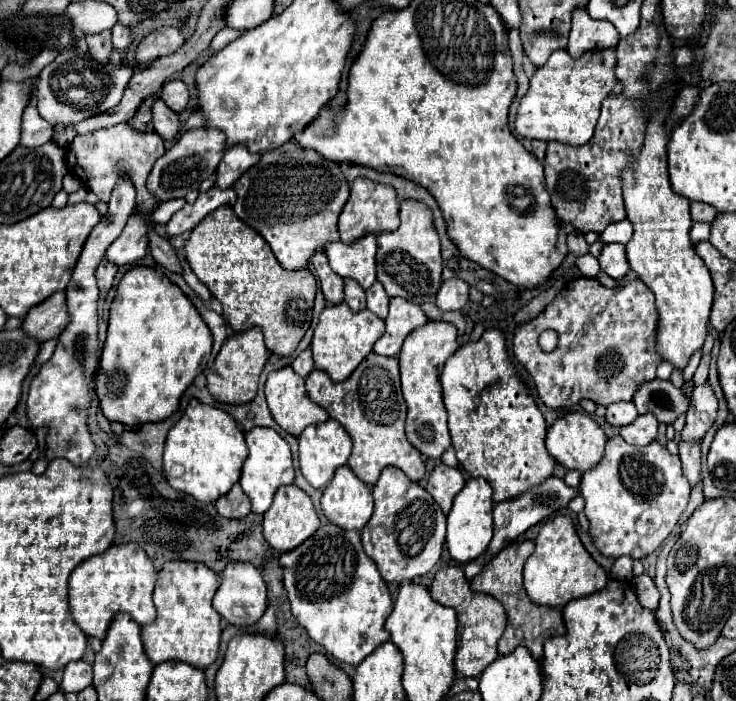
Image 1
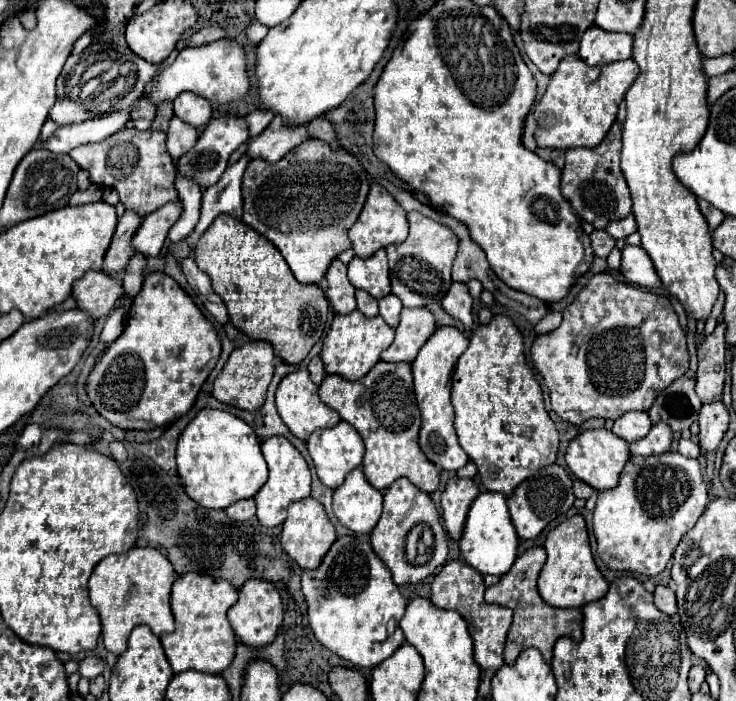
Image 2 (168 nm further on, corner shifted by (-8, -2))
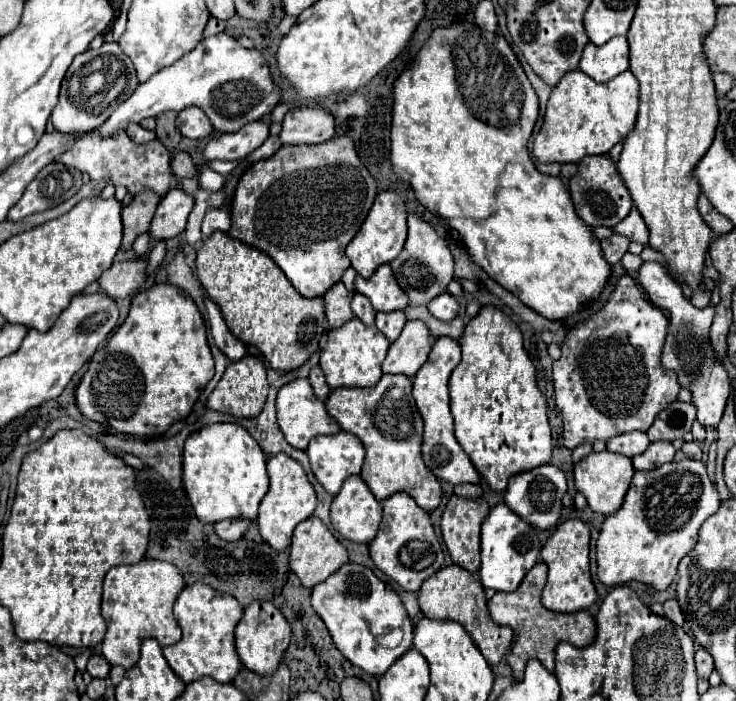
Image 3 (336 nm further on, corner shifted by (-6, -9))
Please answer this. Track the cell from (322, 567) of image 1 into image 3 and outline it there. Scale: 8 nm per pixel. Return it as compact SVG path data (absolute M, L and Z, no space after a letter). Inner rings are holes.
M346 561L332 577L312 587L310 595L312 609L324 619L330 637L338 651L356 667L370 675L384 675L386 669L412 647L412 621L398 597L398 593L384 581L380 581L374 571L360 563ZM390 629L402 629L404 639L394 649L384 649L376 643L376 637L388 633Z

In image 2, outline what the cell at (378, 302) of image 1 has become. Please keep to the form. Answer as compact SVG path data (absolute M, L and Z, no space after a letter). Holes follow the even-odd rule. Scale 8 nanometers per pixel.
M390 294L390 296L384 296L378 304L380 304L380 316L386 320L388 326L396 328L398 326L398 320L400 320L402 302L394 294Z

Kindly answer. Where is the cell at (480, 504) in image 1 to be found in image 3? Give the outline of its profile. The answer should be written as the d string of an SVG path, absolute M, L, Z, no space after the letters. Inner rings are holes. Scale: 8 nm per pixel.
M498 503L490 509L486 519L482 521L480 533L480 569L478 577L484 587L492 587L496 591L514 591L524 579L526 571L540 559L540 539L538 529L512 513L504 503Z

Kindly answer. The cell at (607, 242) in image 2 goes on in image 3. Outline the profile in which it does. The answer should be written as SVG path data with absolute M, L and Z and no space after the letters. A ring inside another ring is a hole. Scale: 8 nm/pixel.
M612 235L612 237L604 239L604 241L600 241L606 263L608 263L608 265L618 263L618 261L622 259L622 255L628 251L628 243L630 243L630 241L628 241L626 237L622 237L622 235Z

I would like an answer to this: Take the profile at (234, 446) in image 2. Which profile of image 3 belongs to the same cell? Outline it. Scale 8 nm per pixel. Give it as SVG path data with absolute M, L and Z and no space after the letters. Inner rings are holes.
M236 423L206 425L194 431L184 443L182 483L202 523L218 523L234 517L256 519L258 505L268 491L266 455L244 427Z

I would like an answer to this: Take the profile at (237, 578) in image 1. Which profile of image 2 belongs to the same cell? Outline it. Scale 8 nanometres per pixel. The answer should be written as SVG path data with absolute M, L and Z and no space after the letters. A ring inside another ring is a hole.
M250 580L240 590L238 602L228 610L228 620L230 620L230 626L242 644L248 644L252 648L260 648L260 646L270 644L276 638L276 634L282 626L282 620L284 620L284 610L282 610L278 590L270 582Z

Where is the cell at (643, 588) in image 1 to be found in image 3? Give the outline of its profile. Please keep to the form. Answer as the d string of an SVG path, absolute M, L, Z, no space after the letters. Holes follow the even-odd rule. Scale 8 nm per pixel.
M668 599L668 601L664 601L664 603L662 603L662 609L664 609L666 619L670 619L672 623L676 623L676 625L682 625L682 623L684 623L684 615L682 615L680 605L678 605L676 599Z

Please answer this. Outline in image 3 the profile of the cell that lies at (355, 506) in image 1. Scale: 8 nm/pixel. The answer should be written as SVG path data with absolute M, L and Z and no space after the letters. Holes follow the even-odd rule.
M352 475L342 485L330 509L332 527L348 541L370 543L382 519L382 505L374 499L360 475Z

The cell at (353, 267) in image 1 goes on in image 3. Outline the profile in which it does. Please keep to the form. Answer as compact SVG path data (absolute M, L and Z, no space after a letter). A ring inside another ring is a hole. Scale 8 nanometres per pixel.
M380 265L370 279L364 279L358 275L354 279L354 287L358 293L370 299L376 311L396 311L408 305L408 299L398 287L388 265Z

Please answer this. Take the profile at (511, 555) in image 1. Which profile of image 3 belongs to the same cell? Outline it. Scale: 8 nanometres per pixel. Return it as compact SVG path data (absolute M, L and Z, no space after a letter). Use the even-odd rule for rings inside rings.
M538 561L524 577L520 587L510 593L496 593L488 601L488 609L492 621L498 625L508 625L514 631L514 641L506 653L506 661L512 667L512 675L516 681L522 681L524 667L528 659L538 659L548 671L554 671L554 649L558 643L566 641L574 647L586 647L594 641L596 623L588 611L580 613L554 613L540 603L540 593L546 583L546 563Z

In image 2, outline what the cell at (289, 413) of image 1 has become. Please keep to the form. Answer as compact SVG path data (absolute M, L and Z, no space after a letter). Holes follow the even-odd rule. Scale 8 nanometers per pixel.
M306 368L296 370L292 374L288 374L276 390L276 406L280 412L282 422L288 426L288 430L300 438L300 440L308 440L308 436L318 430L318 428L330 428L336 426L340 422L340 416L336 410L328 408L320 398L318 398L318 386L310 380L310 374Z

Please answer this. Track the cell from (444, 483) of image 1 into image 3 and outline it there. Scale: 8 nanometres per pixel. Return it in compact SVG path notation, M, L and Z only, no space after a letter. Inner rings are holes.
M452 495L442 513L442 539L452 561L470 573L478 571L480 563L480 523L488 513L484 499L466 499Z

